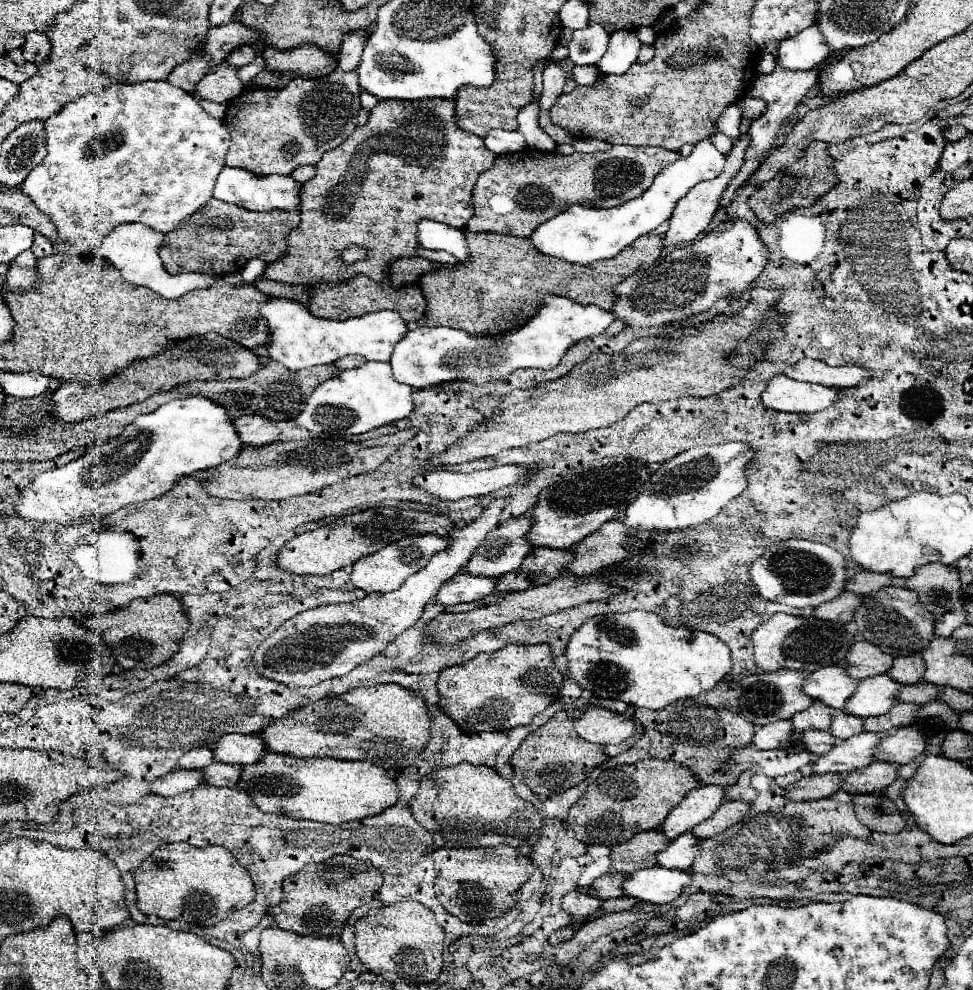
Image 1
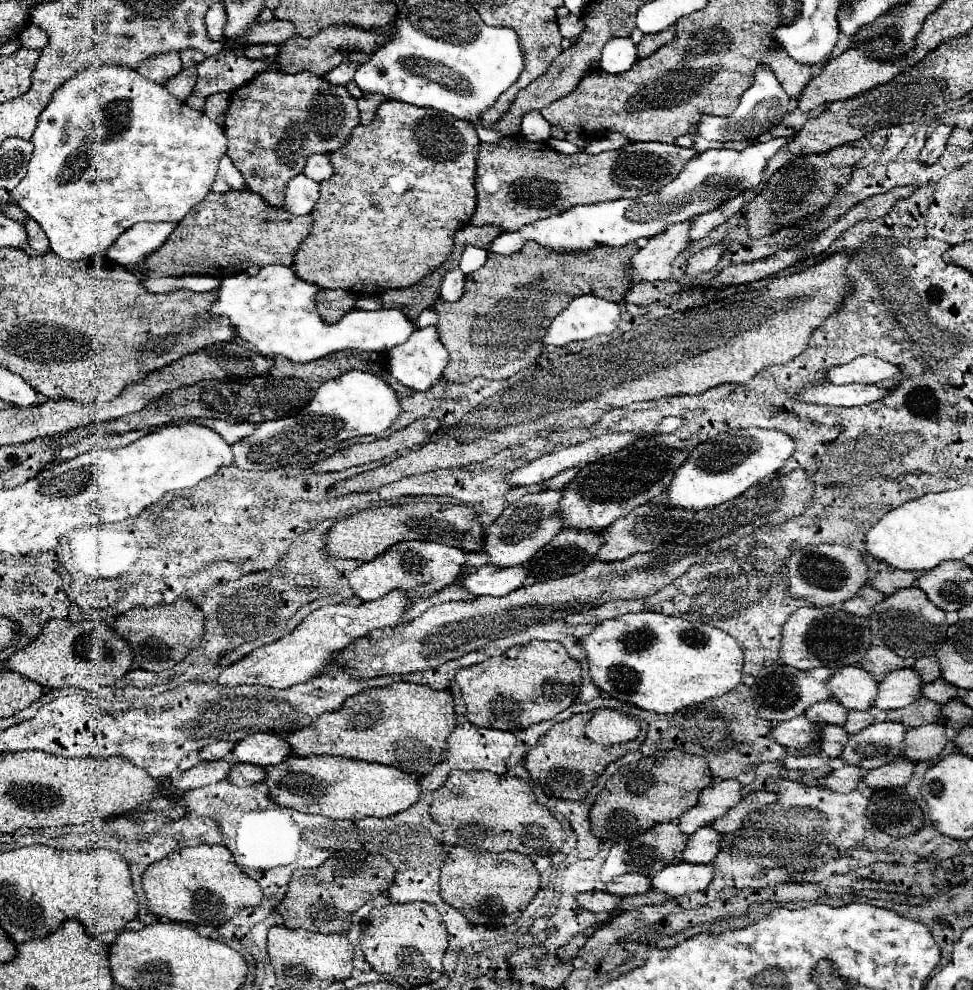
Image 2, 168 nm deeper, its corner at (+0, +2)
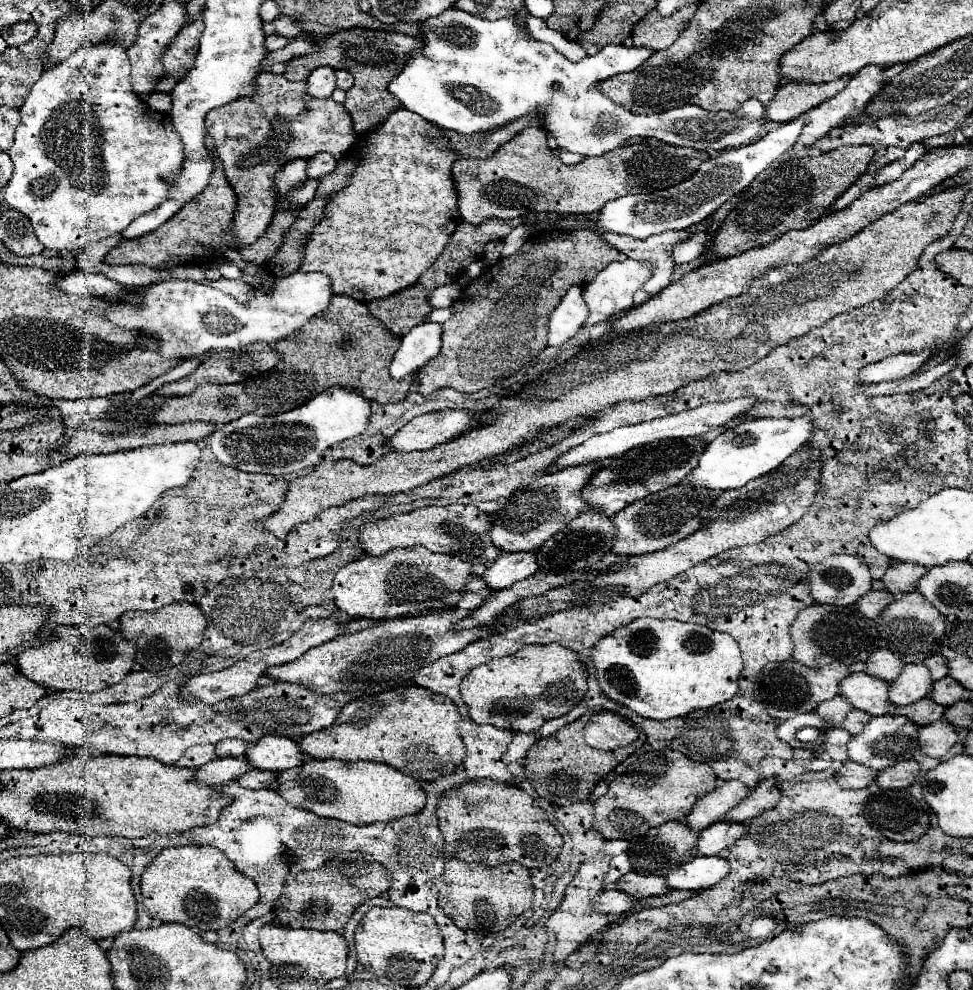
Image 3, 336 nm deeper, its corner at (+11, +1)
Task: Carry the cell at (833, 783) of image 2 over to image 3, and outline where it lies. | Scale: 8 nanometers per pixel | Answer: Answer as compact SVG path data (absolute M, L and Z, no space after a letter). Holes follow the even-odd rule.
M846 761L844 767L836 773L836 781L846 789L858 789L858 787L868 787L876 779L876 775L878 771L874 769L868 769L854 761Z

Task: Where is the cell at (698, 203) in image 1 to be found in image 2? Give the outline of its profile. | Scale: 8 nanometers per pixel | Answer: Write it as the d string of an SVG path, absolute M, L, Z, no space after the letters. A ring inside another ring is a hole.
M693 220L669 224L661 234L653 236L649 240L649 244L633 256L631 280L633 282L667 280L671 276L673 258L691 244L691 240L689 240L691 226L693 226Z

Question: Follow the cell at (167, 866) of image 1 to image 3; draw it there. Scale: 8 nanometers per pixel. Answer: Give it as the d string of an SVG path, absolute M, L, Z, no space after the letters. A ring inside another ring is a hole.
M168 847L164 849L144 871L142 875L142 897L150 915L162 923L182 923L200 933L220 931L232 921L242 917L250 907L260 901L256 883L250 877L244 877L234 863L214 847Z

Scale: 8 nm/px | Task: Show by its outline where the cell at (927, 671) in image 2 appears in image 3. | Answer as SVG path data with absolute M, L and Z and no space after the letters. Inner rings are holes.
M938 653L938 655L932 655L932 657L928 657L928 659L924 661L924 665L930 669L930 673L932 673L934 681L938 681L938 679L942 679L942 677L946 677L946 675L948 675L946 657L942 657L940 653Z

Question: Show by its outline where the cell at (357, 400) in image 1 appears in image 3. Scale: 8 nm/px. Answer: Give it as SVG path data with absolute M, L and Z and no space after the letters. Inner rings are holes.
M332 387L316 395L306 405L280 415L244 415L236 421L218 425L212 433L210 447L222 465L250 473L290 475L318 463L318 457L330 445L360 435L370 419L370 403L354 391Z

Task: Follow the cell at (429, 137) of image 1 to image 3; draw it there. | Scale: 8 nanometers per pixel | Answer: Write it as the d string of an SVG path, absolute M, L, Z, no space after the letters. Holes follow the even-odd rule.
M408 109L390 113L376 131L362 135L354 149L366 153L366 157L362 157L362 169L354 173L354 181L350 181L350 185L334 197L334 205L326 209L322 225L314 229L306 243L306 257L300 271L326 273L332 279L332 291L336 295L350 295L360 303L370 303L414 285L436 261L456 225L462 221L450 173L456 159L454 153L450 153L450 145L446 145L446 137L442 137L442 129Z

